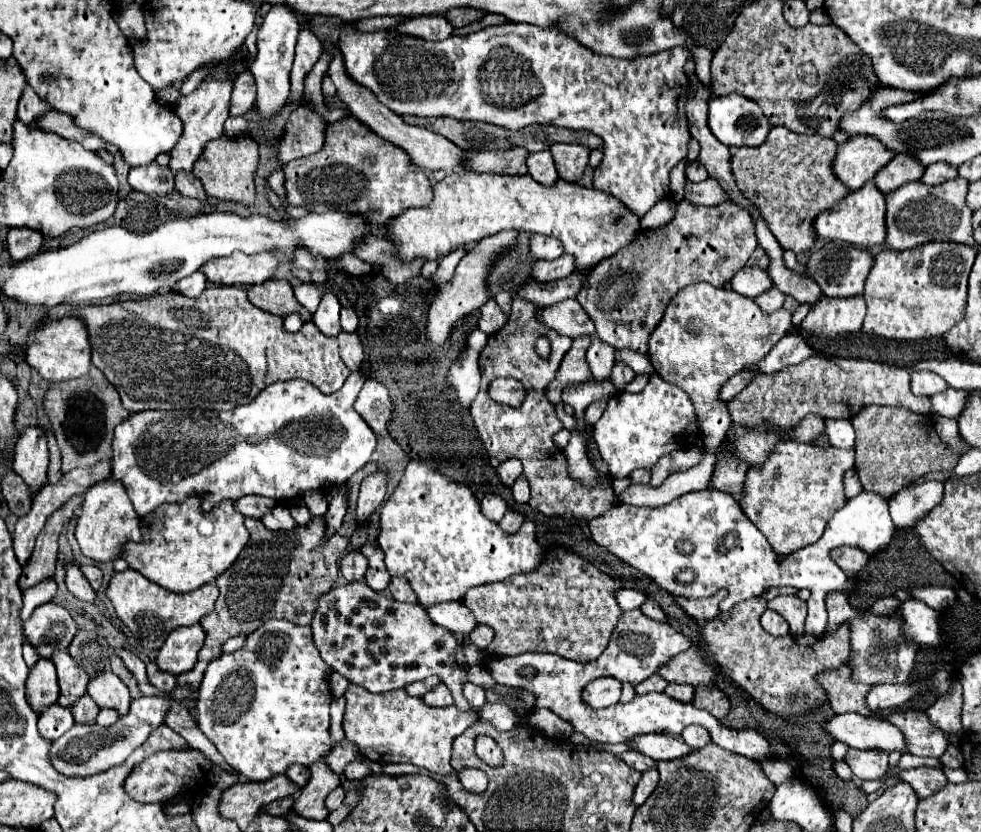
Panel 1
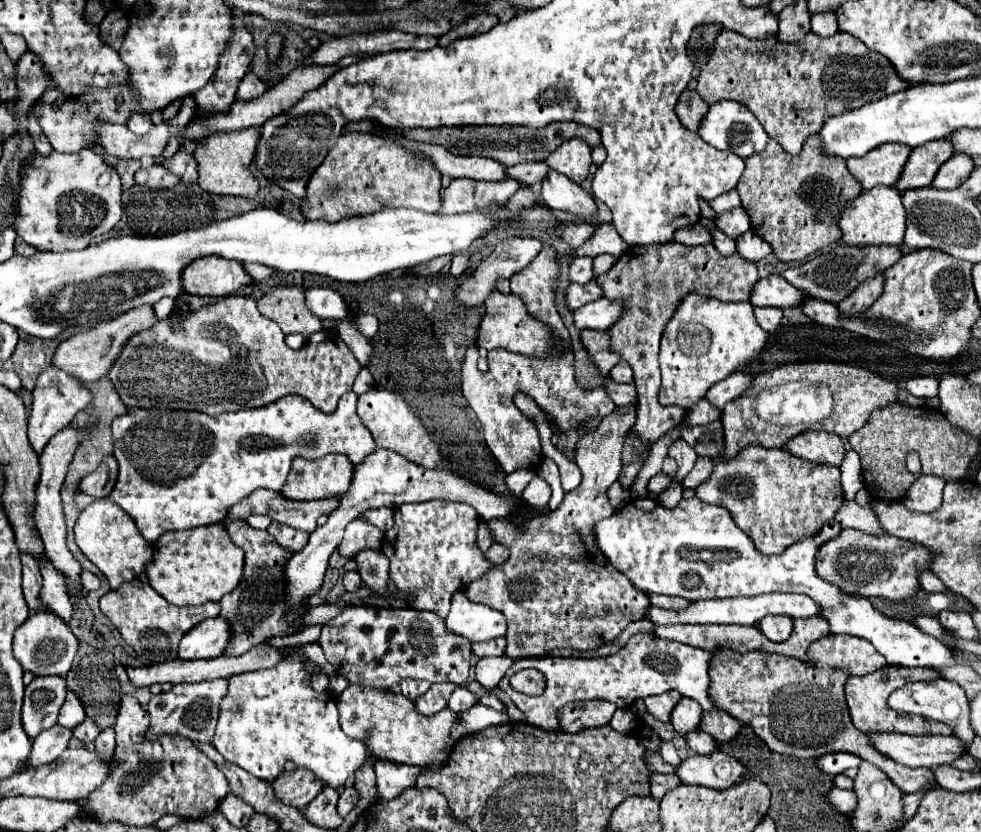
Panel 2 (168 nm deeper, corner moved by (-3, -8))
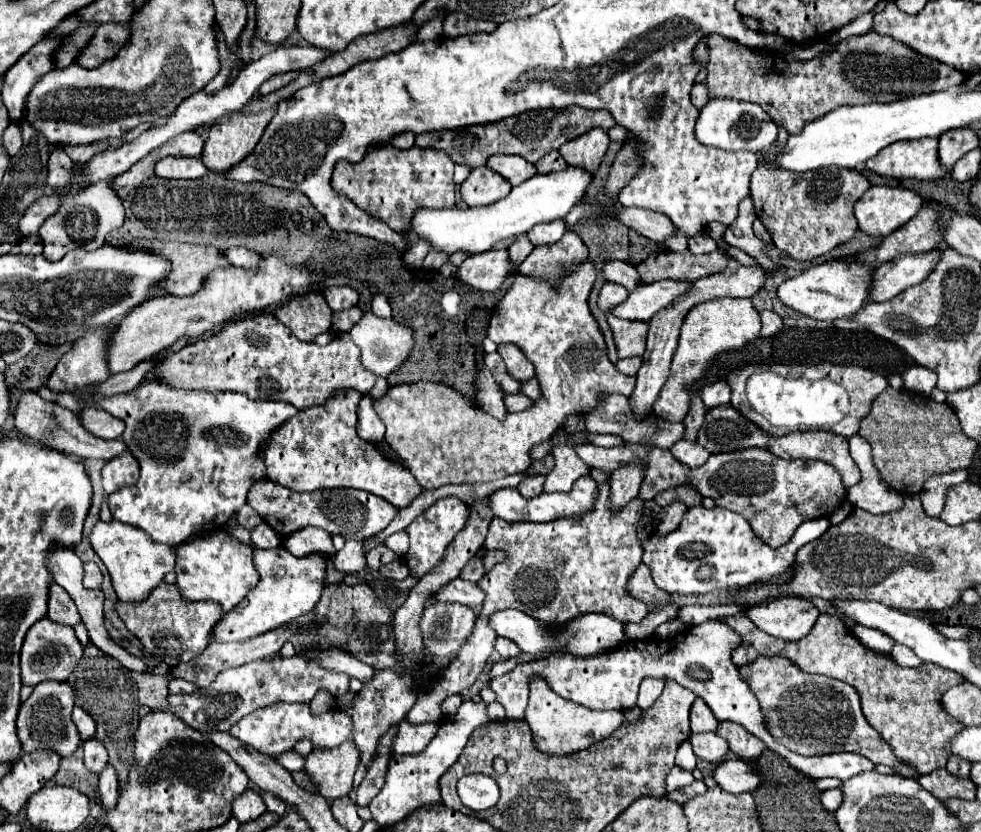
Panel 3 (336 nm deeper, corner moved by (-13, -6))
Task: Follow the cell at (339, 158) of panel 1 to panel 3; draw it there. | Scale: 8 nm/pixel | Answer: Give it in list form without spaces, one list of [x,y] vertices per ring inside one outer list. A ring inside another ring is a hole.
[[[390,144],[368,150],[360,164],[338,162],[332,174],[332,186],[356,202],[362,210],[384,220],[392,230],[408,230],[412,214],[420,208],[452,208],[456,206],[454,162],[448,154],[434,148],[398,150]]]

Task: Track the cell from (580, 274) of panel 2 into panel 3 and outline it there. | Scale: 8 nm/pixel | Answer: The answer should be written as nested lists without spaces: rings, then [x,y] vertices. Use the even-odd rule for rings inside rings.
[[[608,262],[604,266],[604,274],[608,282],[616,282],[620,286],[624,286],[626,290],[634,290],[636,284],[640,284],[638,272],[632,264],[624,264],[624,262]]]

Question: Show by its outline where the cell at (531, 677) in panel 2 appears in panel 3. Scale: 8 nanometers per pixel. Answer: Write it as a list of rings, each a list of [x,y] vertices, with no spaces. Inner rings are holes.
[[[536,678],[530,684],[530,702],[528,702],[524,720],[528,722],[534,746],[540,752],[554,754],[554,756],[568,756],[608,738],[624,722],[624,714],[620,710],[598,712],[580,704],[574,704],[570,700],[564,700],[558,694],[554,694],[548,688],[548,684],[544,684],[544,680]]]

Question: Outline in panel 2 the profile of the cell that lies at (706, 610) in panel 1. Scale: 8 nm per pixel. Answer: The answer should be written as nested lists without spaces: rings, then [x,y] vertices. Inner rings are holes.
[[[648,594],[650,604],[666,608],[666,610],[682,610],[688,608],[692,602],[686,598],[674,598],[674,596],[660,596],[660,594]]]

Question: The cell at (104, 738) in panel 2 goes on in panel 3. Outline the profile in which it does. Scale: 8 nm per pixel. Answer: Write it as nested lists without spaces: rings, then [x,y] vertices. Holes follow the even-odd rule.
[[[110,764],[100,774],[98,790],[100,790],[102,808],[104,810],[114,810],[116,802],[118,802],[118,778],[116,778],[116,770]]]

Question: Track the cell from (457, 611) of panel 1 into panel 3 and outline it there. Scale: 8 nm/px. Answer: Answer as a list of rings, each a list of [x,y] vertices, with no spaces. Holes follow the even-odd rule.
[[[500,610],[490,616],[490,626],[496,630],[498,636],[510,638],[518,644],[522,652],[528,652],[536,656],[538,652],[570,652],[572,656],[596,656],[606,654],[622,644],[628,642],[624,634],[624,622],[616,622],[614,618],[608,618],[606,614],[584,614],[572,618],[572,622],[566,622],[564,626],[548,626],[520,610]]]

